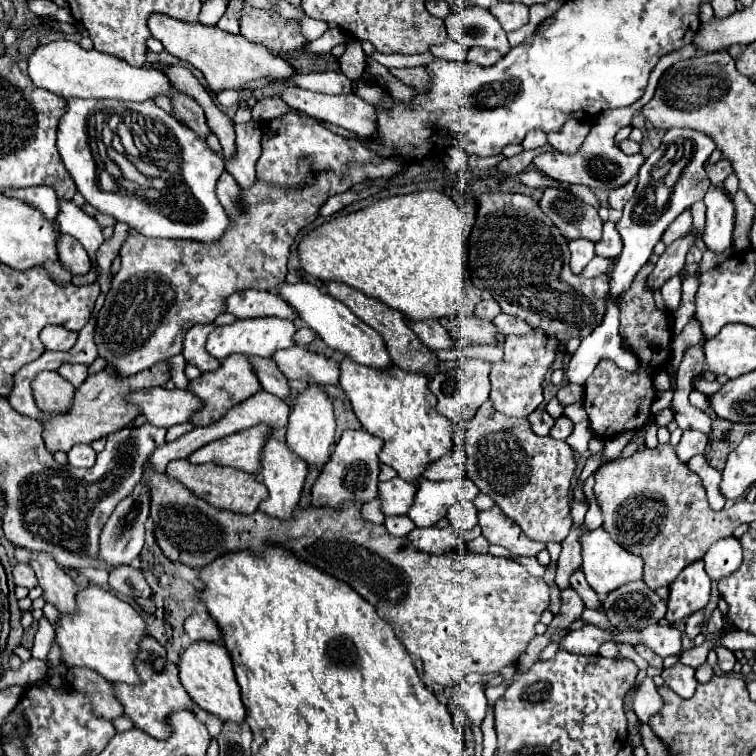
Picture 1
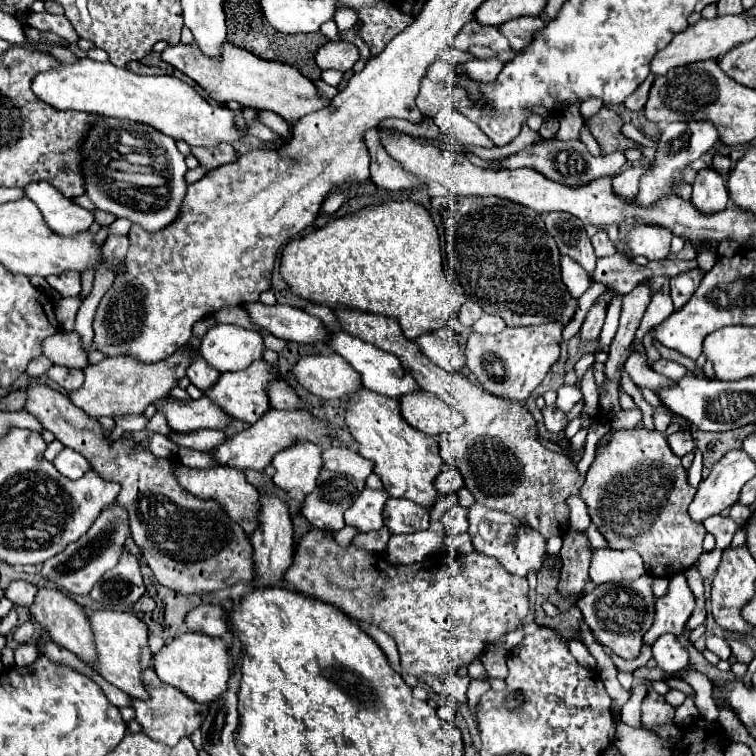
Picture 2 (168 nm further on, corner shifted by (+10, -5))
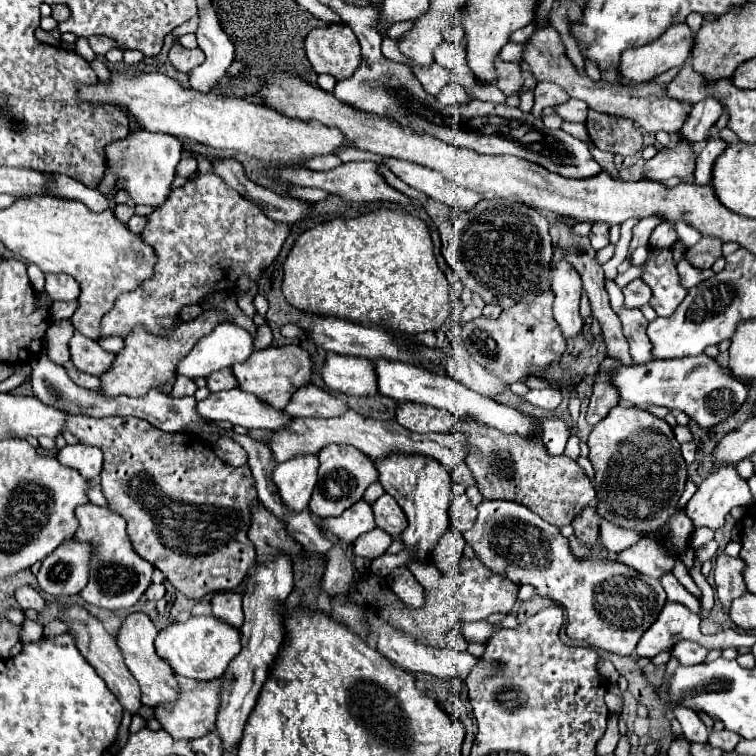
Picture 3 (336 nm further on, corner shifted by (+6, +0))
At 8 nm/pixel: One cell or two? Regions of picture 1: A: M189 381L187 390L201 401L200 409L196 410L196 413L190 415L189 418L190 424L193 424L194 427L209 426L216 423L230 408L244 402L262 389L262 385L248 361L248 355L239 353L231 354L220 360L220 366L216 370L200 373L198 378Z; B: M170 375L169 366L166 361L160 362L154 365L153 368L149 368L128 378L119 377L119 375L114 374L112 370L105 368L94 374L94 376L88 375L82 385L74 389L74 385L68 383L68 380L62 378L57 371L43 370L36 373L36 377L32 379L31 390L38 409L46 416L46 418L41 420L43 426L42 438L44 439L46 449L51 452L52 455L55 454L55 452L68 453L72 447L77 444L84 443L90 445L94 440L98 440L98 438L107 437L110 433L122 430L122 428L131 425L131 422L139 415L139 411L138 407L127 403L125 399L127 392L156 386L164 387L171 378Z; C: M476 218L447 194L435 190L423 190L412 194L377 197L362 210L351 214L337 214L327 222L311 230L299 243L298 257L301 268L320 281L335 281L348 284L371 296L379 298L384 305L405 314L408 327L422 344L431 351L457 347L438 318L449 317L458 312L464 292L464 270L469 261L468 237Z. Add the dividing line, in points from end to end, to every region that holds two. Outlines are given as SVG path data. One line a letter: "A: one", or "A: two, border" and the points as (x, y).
A: one
B: two, border (75, 389), (71, 404), (66, 409), (62, 412), (50, 413), (46, 416)
C: two, border (406, 318), (414, 320), (435, 318), (437, 320)

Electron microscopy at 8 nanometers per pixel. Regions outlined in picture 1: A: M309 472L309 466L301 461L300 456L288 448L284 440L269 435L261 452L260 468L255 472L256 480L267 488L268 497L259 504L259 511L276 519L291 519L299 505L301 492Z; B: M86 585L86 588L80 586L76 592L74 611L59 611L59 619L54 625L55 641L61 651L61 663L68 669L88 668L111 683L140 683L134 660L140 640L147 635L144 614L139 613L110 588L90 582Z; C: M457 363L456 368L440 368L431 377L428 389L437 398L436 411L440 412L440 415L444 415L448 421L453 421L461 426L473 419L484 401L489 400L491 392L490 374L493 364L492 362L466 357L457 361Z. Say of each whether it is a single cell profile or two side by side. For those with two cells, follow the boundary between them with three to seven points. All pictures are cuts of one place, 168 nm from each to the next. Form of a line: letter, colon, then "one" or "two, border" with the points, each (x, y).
A: one
B: one
C: one

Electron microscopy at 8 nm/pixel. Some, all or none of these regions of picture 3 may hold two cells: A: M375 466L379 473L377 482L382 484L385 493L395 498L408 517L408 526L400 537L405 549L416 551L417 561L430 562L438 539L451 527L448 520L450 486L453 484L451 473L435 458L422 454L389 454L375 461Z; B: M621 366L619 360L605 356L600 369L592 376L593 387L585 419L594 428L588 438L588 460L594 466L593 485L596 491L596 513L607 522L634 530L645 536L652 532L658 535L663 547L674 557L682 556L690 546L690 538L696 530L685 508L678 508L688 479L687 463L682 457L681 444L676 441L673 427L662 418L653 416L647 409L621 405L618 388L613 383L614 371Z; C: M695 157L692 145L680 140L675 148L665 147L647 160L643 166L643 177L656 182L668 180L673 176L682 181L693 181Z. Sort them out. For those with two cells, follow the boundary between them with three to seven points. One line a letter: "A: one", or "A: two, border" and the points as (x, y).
A: one
B: two, border (620, 405), (616, 405), (598, 423), (593, 425)
C: one

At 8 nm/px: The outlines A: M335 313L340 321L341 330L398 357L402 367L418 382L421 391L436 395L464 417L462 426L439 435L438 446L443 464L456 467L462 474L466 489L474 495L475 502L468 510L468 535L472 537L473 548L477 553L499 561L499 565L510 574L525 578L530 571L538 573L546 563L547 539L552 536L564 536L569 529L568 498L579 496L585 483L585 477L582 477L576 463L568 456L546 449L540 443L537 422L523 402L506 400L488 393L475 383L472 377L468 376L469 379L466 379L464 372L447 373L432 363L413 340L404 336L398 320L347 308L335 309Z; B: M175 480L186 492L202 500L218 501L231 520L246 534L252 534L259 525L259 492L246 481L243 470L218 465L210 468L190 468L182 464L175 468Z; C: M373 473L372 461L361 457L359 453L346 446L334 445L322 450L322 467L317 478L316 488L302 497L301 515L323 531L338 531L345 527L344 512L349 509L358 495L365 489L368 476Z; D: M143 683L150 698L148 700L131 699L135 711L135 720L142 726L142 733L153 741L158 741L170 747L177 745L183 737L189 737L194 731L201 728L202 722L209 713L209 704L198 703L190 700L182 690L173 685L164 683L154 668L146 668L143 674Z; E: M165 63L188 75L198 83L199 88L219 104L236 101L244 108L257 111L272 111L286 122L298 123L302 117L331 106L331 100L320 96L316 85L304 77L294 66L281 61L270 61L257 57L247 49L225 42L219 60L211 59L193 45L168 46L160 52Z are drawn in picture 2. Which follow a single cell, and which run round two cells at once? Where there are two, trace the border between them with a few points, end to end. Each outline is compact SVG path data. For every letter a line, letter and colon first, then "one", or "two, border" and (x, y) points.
A: two, border (475, 502), (492, 509), (509, 512), (524, 520), (546, 540)
B: one
C: one
D: one
E: one

